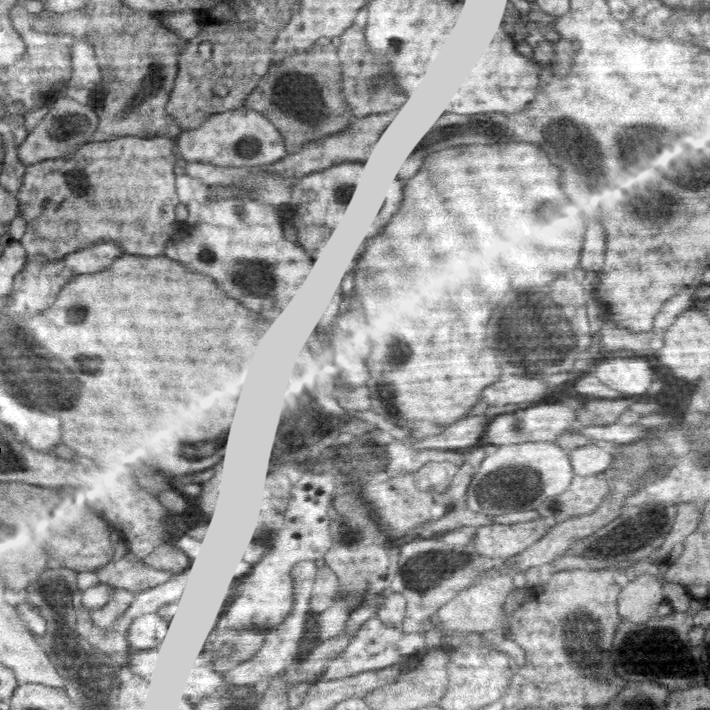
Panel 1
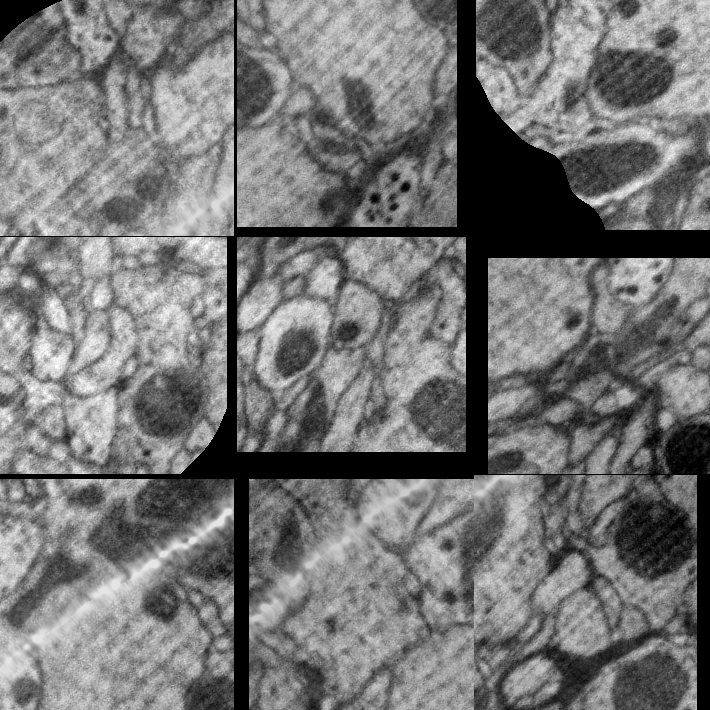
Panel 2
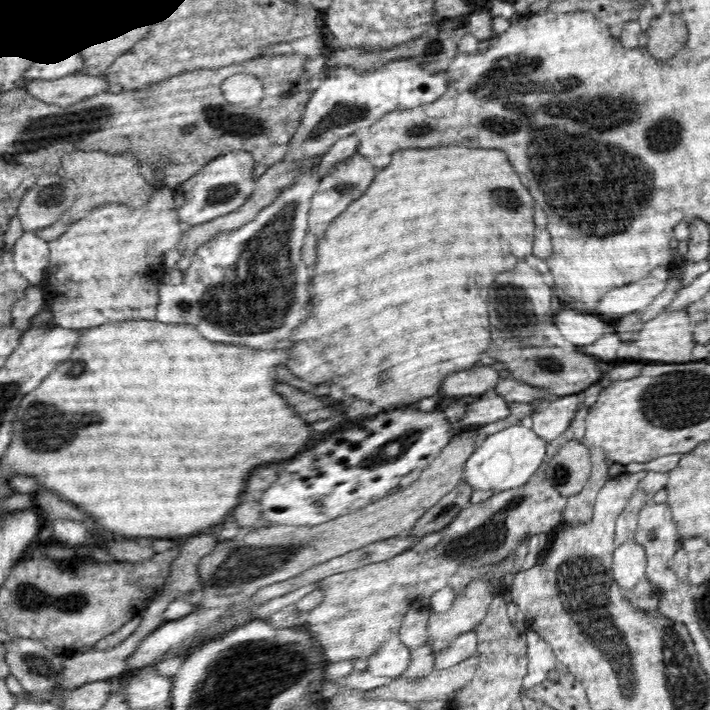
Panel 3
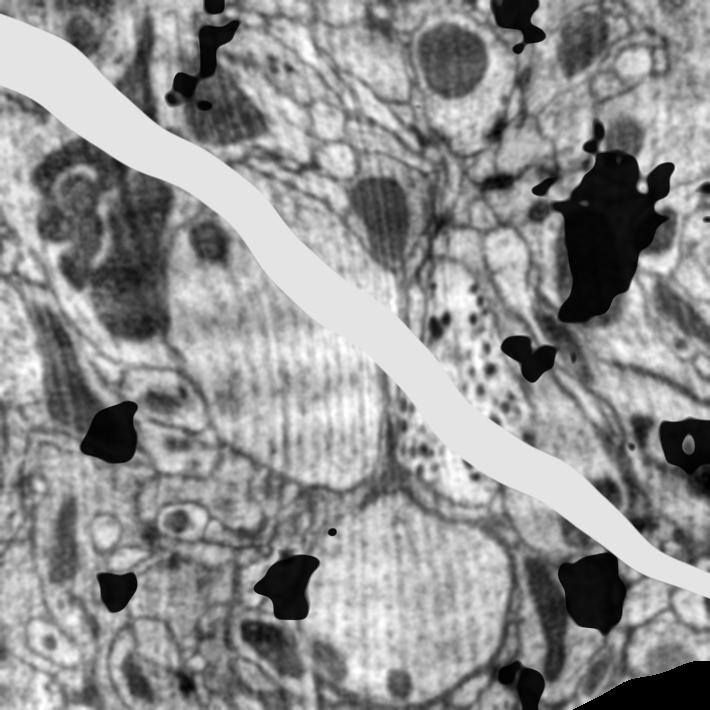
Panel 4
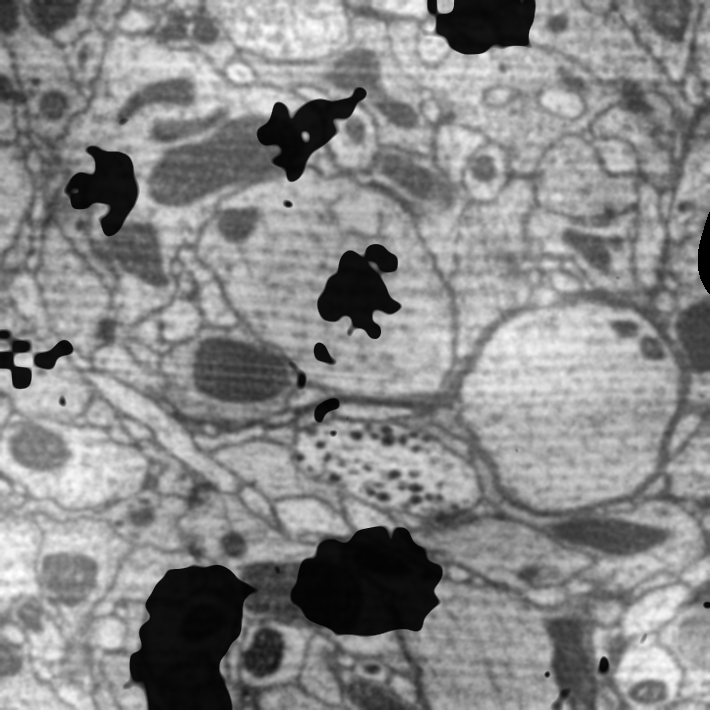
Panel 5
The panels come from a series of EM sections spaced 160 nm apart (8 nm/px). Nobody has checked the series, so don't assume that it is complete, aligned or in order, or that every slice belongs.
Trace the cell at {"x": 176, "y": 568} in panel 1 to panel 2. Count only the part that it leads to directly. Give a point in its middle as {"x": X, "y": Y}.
{"x": 584, "y": 438}

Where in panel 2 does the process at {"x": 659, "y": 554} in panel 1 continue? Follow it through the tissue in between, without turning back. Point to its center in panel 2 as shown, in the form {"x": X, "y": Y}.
{"x": 447, "y": 324}

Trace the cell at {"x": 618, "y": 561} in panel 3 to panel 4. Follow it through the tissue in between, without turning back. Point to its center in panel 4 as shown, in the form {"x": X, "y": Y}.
{"x": 631, "y": 62}

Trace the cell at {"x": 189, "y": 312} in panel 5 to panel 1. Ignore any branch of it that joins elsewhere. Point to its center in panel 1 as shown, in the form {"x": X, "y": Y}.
{"x": 632, "y": 376}

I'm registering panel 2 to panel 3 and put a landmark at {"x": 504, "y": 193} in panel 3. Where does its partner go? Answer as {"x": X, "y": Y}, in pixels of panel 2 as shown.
{"x": 152, "y": 609}

